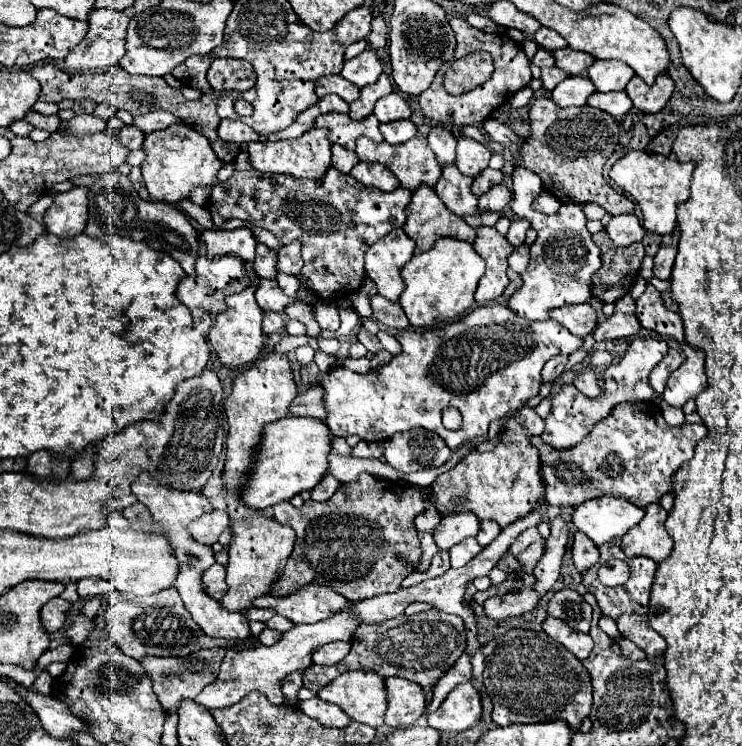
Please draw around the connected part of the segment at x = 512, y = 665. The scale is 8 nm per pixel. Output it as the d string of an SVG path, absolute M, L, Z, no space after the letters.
M510 628L504 636L500 636L498 646L490 656L486 656L486 688L494 702L492 720L498 726L508 724L534 724L534 722L550 722L556 718L564 718L572 730L578 730L580 722L590 714L592 706L592 684L590 674L582 666L582 662L570 654L562 644L536 630Z

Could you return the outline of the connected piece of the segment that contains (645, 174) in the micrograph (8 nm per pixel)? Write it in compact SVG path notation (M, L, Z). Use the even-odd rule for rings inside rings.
M630 150L612 166L610 178L616 182L618 188L628 192L638 202L644 214L644 228L664 236L672 234L676 226L678 204L690 198L690 183L695 168L694 162L680 162L646 150Z

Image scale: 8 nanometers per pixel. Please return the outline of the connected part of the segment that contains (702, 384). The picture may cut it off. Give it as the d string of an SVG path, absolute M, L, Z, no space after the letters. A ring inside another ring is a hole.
M686 342L680 344L686 360L680 364L678 370L674 370L666 382L666 390L662 394L664 402L668 402L674 408L682 408L686 400L696 398L706 388L706 374L702 368L704 354L700 348L690 348Z

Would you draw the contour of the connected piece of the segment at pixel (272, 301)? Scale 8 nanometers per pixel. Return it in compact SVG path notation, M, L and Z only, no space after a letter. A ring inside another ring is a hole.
M260 278L256 300L262 310L274 310L274 312L282 312L284 306L288 302L292 302L292 298L288 298L282 292L282 288L278 286L276 280L266 280L266 278Z

